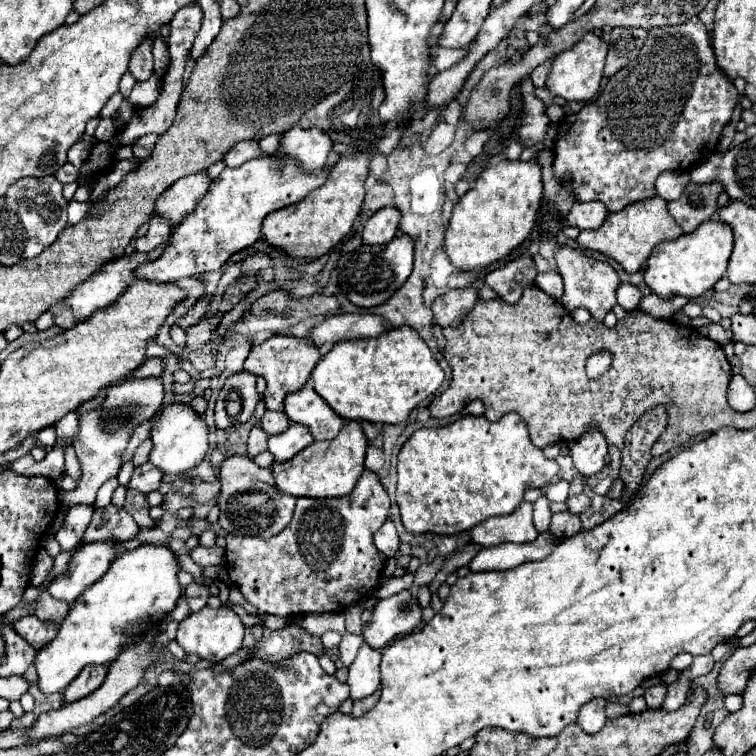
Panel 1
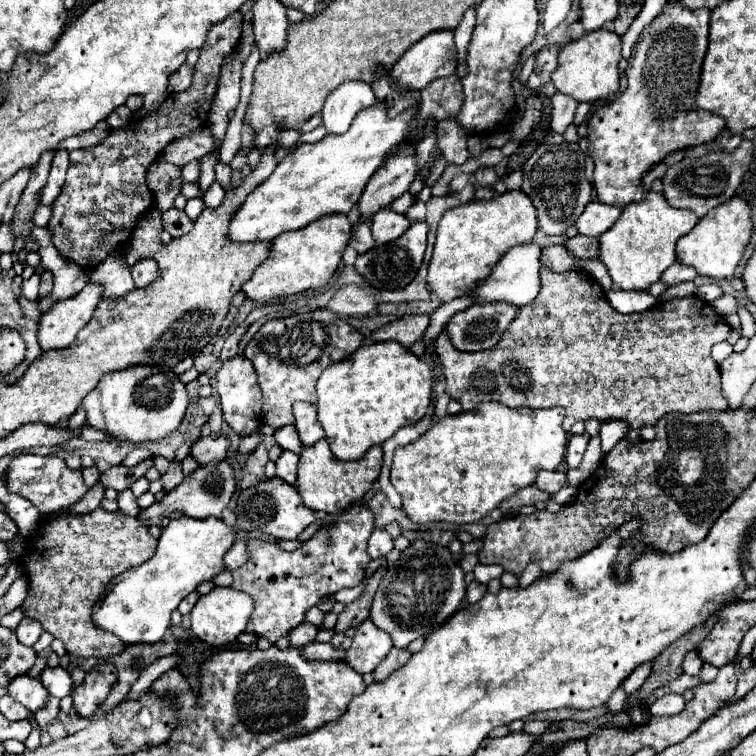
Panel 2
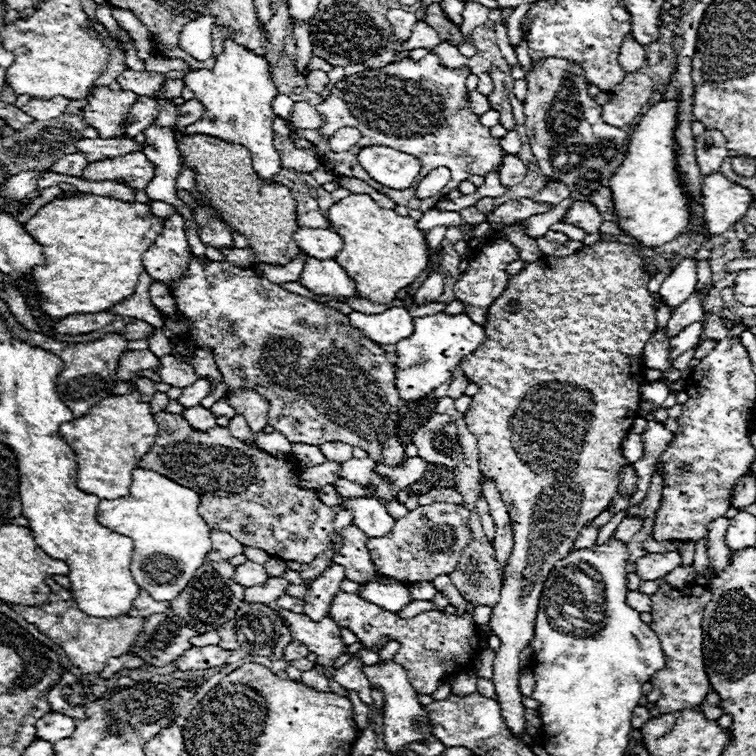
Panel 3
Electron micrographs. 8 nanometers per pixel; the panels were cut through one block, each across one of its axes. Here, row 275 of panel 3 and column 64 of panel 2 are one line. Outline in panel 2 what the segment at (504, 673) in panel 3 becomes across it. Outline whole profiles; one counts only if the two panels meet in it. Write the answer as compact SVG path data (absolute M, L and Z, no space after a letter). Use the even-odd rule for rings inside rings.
M96 508L84 516L62 516L48 524L40 524L34 536L28 536L24 558L26 578L30 582L28 596L22 604L26 616L38 620L46 632L64 642L70 656L76 658L108 658L120 654L124 644L116 636L96 632L90 622L92 606L104 594L108 582L152 558L158 540L136 524L134 518L118 512Z

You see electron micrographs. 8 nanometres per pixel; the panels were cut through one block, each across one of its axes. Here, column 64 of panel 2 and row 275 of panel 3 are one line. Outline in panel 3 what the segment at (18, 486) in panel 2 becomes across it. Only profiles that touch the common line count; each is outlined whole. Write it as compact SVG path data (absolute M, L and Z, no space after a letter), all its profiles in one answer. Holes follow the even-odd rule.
M486 240L484 248L474 254L468 262L470 262L470 268L466 274L462 274L454 286L454 296L456 300L462 300L464 302L464 312L476 322L476 324L486 324L486 314L488 314L488 308L490 304L500 296L500 292L506 288L508 284L508 274L506 274L506 266L514 260L518 260L518 250L506 242L506 240Z

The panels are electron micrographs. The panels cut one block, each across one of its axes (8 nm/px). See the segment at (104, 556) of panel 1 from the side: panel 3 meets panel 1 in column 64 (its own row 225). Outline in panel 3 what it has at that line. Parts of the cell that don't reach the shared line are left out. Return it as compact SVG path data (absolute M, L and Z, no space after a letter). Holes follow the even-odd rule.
M574 202L562 218L562 222L582 228L586 234L596 234L602 226L602 220L604 220L602 214L590 202Z

